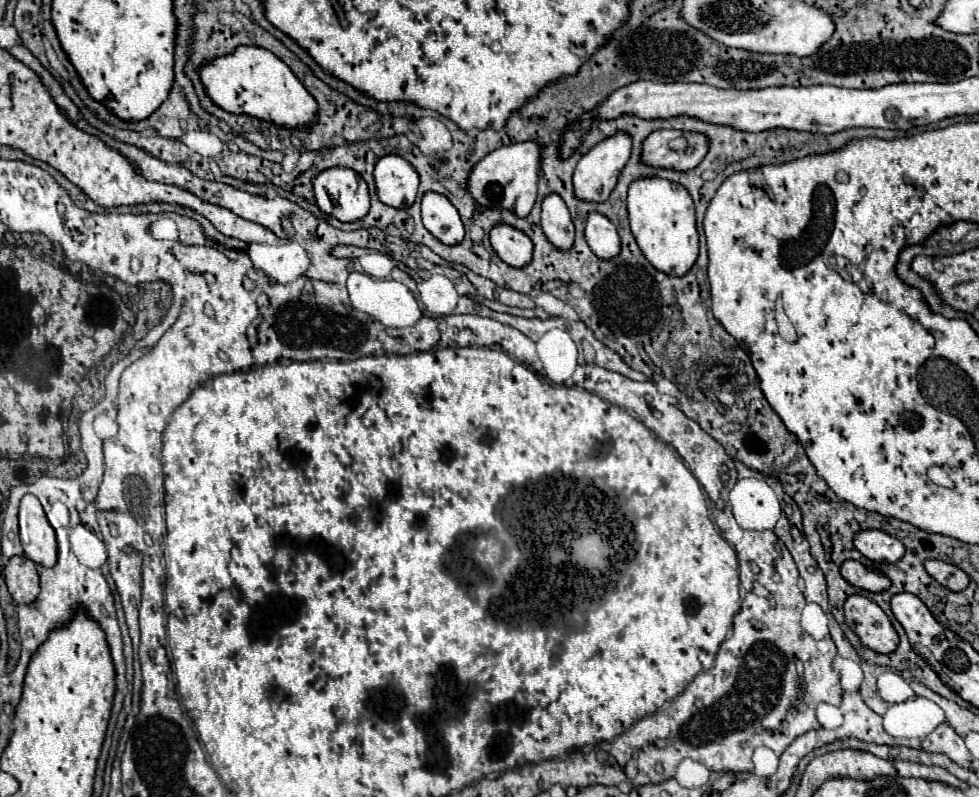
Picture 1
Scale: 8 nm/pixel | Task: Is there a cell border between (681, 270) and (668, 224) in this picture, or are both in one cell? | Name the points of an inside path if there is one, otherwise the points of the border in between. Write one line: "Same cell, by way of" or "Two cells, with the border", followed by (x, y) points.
Same cell, by way of (673, 247)

